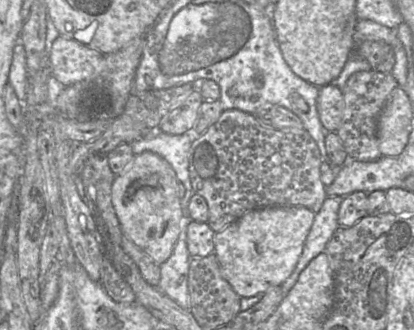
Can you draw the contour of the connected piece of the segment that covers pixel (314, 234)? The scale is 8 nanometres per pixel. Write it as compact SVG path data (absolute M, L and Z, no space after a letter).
M327 196L320 210L315 213L296 267L281 285L283 295L291 290L307 264L318 254L324 252L327 242L339 226L338 211L342 200L342 196Z

